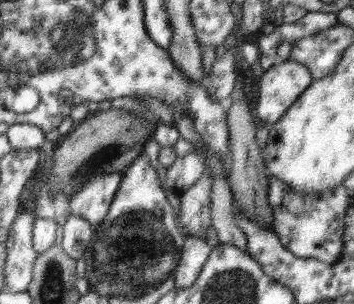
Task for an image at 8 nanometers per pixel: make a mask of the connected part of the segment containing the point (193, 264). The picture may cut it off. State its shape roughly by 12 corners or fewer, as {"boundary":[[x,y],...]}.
{"boundary":[[187,236],[174,287],[191,287],[213,243]]}

